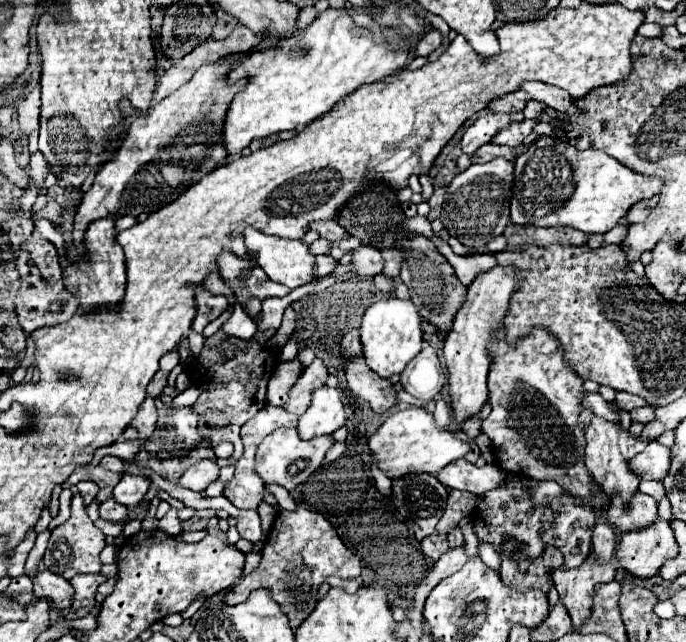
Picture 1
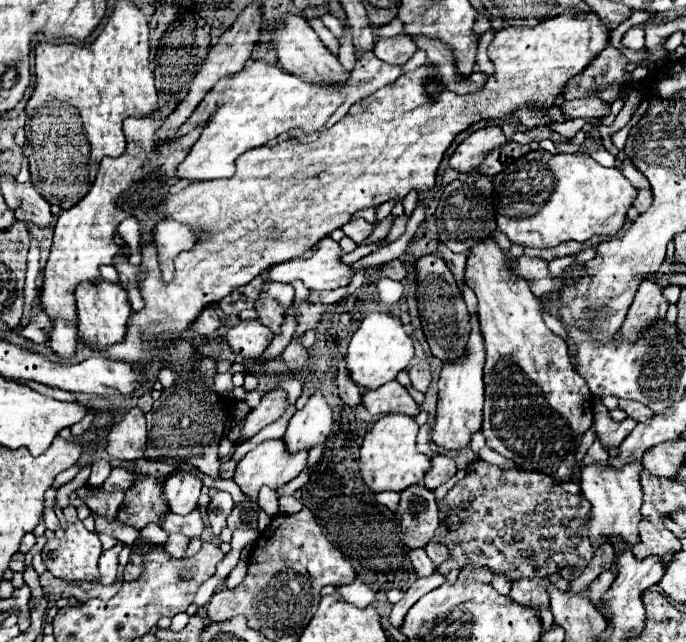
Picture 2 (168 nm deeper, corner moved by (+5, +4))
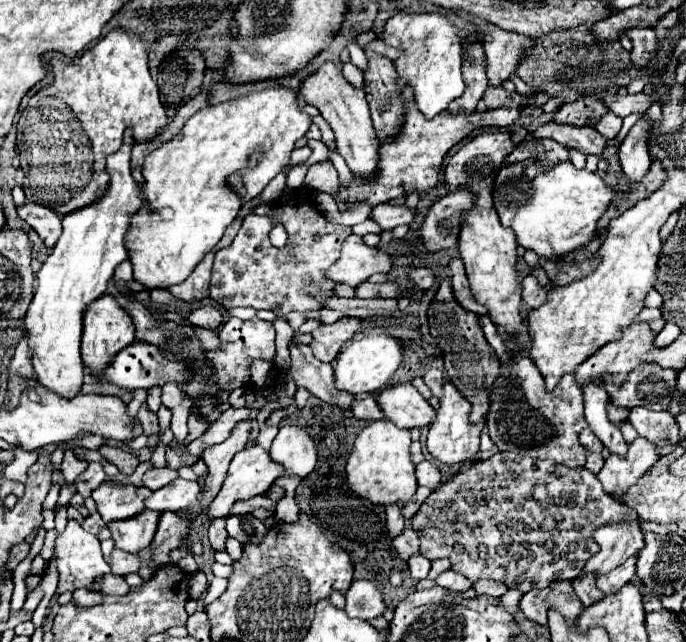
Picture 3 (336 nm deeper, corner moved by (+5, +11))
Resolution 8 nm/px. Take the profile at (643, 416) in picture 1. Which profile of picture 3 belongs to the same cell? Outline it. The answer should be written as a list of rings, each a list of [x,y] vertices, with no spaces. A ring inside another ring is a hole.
[[[585,384],[583,386],[583,396],[585,396],[585,420],[591,432],[613,452],[619,456],[625,456],[627,452],[627,442],[615,422],[609,420],[607,416],[607,402],[609,396],[599,384]]]

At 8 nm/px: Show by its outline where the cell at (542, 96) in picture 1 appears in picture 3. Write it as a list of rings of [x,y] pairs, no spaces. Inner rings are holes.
[[[609,92],[601,100],[603,100],[603,104],[611,112],[615,112],[621,118],[625,118],[627,114],[633,114],[633,112],[639,112],[639,110],[645,112],[651,106],[651,102],[657,100],[657,98],[653,94],[651,96],[645,96],[643,92],[641,94],[627,94],[627,96],[619,96],[615,92]]]

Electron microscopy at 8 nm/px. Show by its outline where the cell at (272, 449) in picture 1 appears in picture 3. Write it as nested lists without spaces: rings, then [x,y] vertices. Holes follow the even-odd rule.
[[[253,446],[253,448],[245,448],[245,450],[237,452],[231,460],[231,466],[229,466],[227,478],[223,482],[223,488],[217,494],[217,498],[211,502],[207,516],[209,518],[217,518],[217,516],[227,518],[227,516],[231,516],[231,504],[233,502],[245,500],[245,498],[251,498],[251,496],[257,496],[257,494],[265,494],[269,490],[269,486],[275,482],[275,478],[279,478],[279,476],[283,476],[281,464],[273,462],[269,452],[263,450],[261,446]]]

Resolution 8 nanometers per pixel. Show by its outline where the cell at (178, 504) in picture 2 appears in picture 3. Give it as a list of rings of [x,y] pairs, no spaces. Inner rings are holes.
[[[177,478],[171,484],[155,490],[151,498],[145,500],[145,506],[157,512],[165,512],[165,510],[179,512],[179,510],[191,508],[199,500],[199,494],[201,494],[199,482]]]

